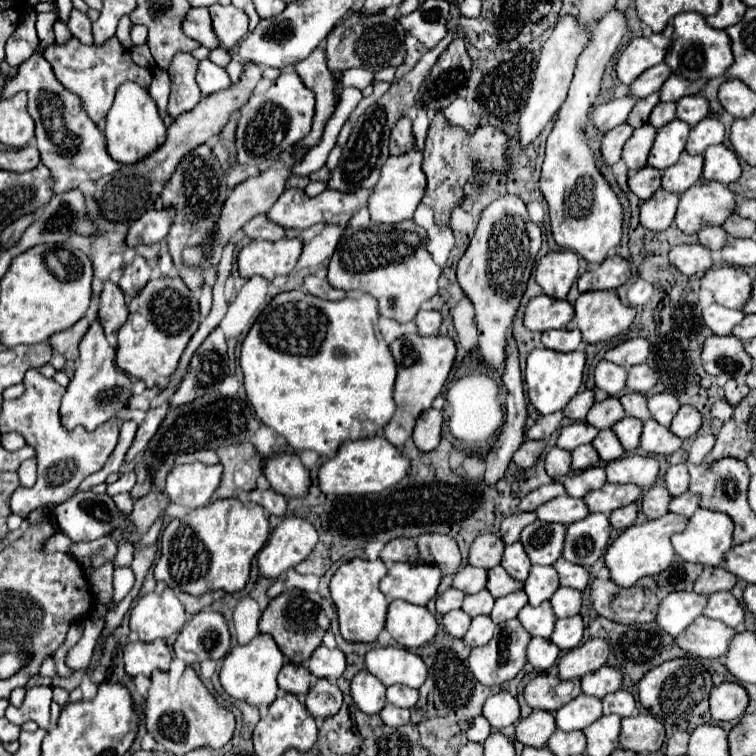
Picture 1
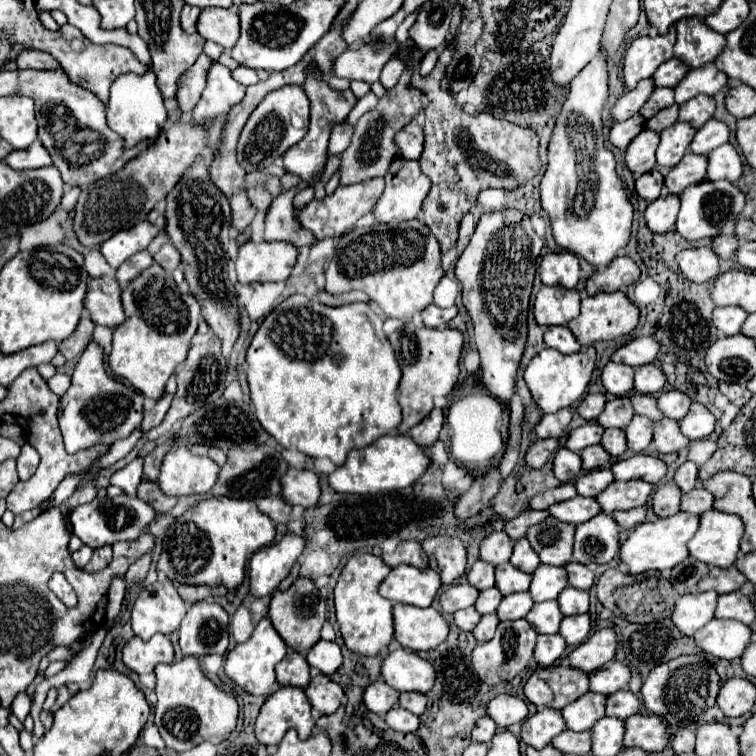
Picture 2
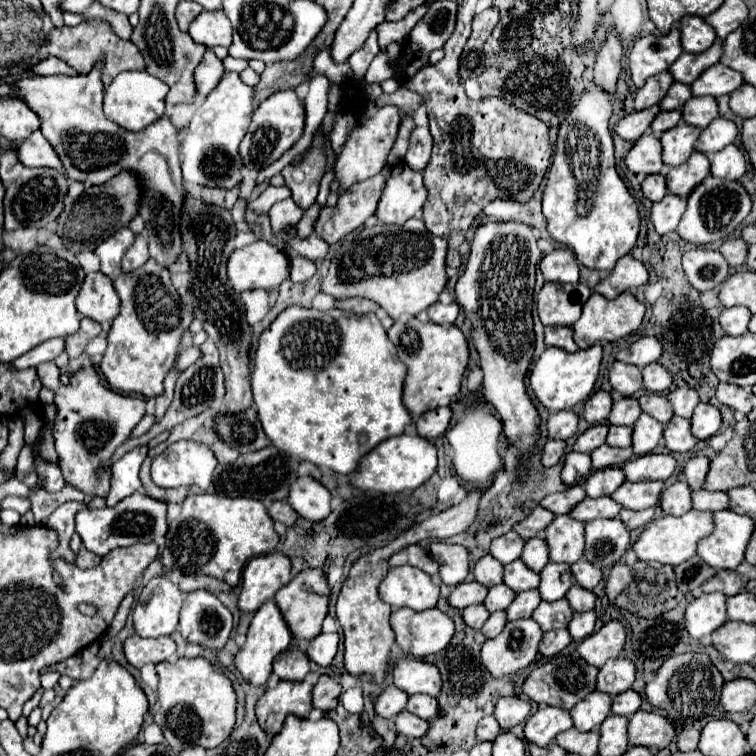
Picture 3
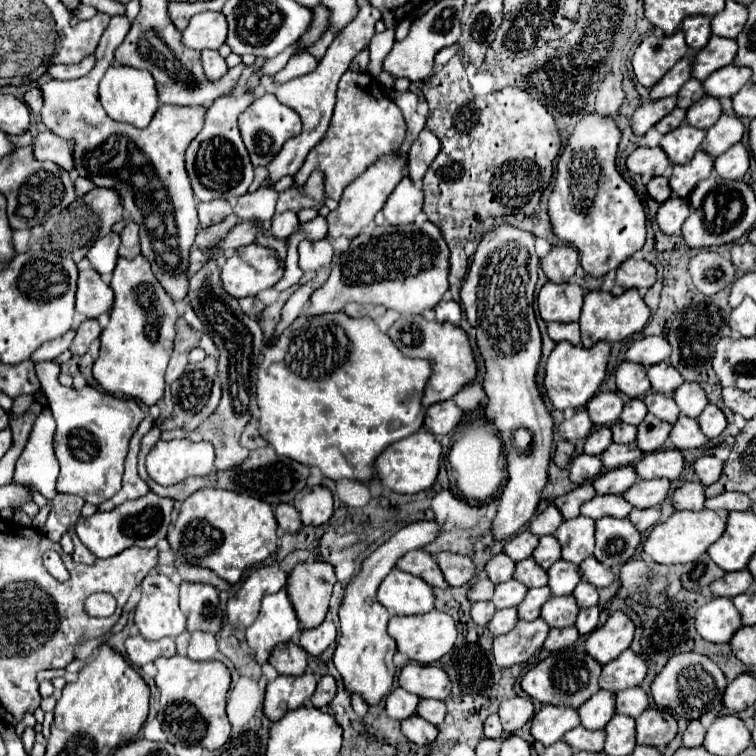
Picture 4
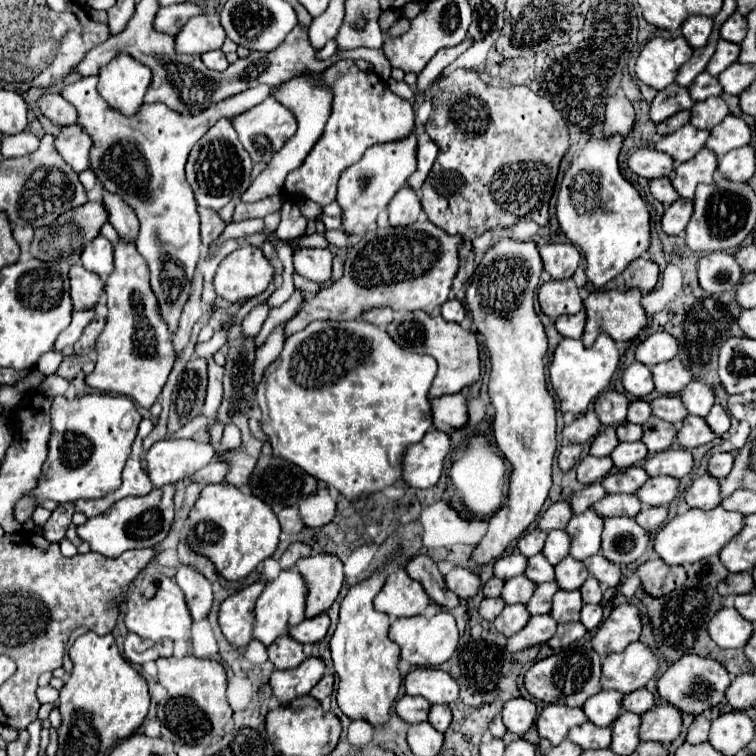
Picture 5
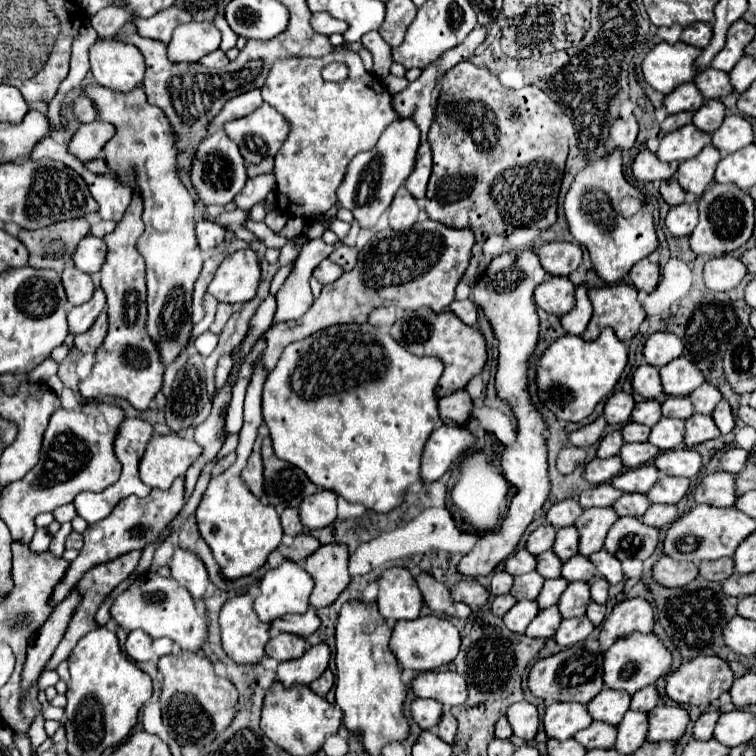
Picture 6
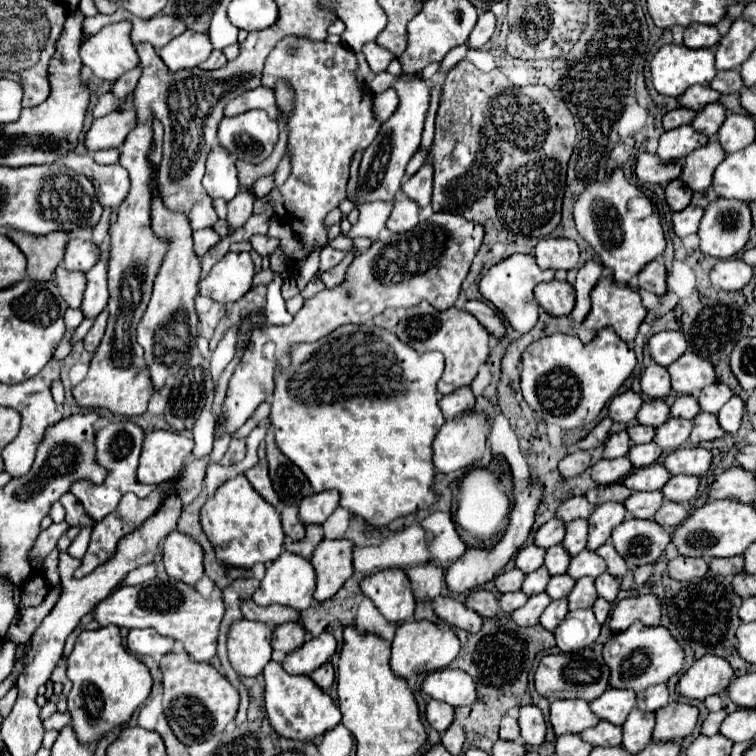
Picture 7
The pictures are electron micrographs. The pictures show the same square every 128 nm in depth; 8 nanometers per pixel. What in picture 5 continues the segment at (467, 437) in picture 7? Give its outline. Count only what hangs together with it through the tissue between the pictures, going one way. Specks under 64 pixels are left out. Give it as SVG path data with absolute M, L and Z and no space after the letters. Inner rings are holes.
M430 428L426 436L410 444L402 456L402 480L412 488L432 488L442 474L444 458L450 450L450 436Z

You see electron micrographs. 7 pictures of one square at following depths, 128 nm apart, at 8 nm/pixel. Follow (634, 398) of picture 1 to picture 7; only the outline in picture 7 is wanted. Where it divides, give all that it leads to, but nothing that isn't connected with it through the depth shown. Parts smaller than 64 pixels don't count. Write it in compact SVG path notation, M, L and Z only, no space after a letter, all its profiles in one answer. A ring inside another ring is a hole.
M676 396L670 406L670 416L692 420L698 414L698 400L694 396Z

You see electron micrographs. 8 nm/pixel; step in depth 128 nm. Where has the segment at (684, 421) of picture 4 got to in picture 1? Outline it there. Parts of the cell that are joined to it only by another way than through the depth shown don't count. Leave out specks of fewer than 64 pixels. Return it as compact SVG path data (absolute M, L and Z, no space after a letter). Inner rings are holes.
M646 420L640 436L640 450L644 454L672 454L680 450L682 440L678 436L672 436L668 428L656 424L656 420Z

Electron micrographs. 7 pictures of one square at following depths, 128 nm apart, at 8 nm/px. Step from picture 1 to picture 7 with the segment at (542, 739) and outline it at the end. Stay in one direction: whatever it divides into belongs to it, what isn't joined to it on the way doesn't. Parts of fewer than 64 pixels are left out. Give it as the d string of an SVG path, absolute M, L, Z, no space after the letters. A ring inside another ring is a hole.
M554 700L550 704L550 724L560 734L580 734L582 730L596 726L598 718L584 700Z

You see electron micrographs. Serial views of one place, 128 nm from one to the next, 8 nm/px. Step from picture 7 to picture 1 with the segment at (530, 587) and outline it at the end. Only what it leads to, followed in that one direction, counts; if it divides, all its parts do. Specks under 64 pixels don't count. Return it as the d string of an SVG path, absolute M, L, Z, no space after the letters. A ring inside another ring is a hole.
M482 590L482 592L476 592L472 596L466 596L464 604L462 604L462 610L470 618L474 618L474 616L480 616L480 614L490 614L492 606L494 606L492 594L488 590Z

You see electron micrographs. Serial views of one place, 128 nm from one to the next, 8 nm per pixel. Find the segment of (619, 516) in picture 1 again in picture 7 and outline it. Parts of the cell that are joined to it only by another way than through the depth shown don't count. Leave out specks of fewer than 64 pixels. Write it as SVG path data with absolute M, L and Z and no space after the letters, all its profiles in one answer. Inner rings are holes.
M666 500L666 502L662 504L662 508L654 514L654 520L656 520L658 524L662 524L664 528L668 528L668 526L676 528L676 526L682 524L686 518L688 518L688 506L686 506L686 504L668 502L668 500Z

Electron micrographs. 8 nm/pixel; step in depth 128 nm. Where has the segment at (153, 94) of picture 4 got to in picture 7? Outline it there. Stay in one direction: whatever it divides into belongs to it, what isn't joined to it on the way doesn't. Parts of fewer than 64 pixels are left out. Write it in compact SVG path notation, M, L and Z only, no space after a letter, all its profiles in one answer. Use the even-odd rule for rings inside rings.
M118 22L102 28L80 46L82 64L100 80L118 80L124 72L136 68L140 58L130 40L130 22Z

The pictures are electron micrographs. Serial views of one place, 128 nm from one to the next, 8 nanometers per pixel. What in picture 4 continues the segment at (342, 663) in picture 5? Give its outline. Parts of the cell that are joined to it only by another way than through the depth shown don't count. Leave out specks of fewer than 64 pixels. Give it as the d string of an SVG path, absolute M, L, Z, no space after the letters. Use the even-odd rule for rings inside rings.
M418 520L404 526L362 562L362 570L350 580L346 588L344 600L340 604L340 638L334 652L334 664L344 678L348 692L358 694L366 704L378 704L390 692L396 674L396 666L392 664L396 642L386 632L390 612L376 600L376 590L400 556L434 542L440 534L440 528L442 526L436 520Z

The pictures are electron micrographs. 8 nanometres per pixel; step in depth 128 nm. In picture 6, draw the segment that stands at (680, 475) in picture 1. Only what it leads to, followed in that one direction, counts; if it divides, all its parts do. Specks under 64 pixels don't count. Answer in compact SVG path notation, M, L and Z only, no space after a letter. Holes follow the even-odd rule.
M730 448L720 458L720 470L730 472L730 474L738 474L744 468L746 460L748 460L748 452L746 450L742 450L742 448Z

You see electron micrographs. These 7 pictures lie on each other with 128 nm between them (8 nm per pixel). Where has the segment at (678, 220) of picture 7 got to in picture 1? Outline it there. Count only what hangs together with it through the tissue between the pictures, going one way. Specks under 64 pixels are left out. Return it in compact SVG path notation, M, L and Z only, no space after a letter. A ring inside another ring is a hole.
M660 188L640 206L640 224L648 230L662 232L672 224L676 206L678 206L678 196Z

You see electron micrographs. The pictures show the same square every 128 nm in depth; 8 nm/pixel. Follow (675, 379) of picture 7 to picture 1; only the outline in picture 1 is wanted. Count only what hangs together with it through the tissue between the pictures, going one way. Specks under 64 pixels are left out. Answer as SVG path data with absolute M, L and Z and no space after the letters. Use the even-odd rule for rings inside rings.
M638 364L632 366L628 370L628 378L626 378L626 390L628 392L640 392L640 394L648 394L654 384L656 384L656 372L652 372L652 368L648 368L648 364Z

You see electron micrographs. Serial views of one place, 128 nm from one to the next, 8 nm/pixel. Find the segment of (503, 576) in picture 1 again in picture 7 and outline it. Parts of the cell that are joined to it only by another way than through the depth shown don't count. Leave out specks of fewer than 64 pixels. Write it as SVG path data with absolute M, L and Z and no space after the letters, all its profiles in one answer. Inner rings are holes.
M558 544L558 546L552 546L546 550L546 556L544 556L544 566L548 568L550 576L558 576L558 574L564 574L566 568L570 564L570 556L568 552L564 552L564 546Z

